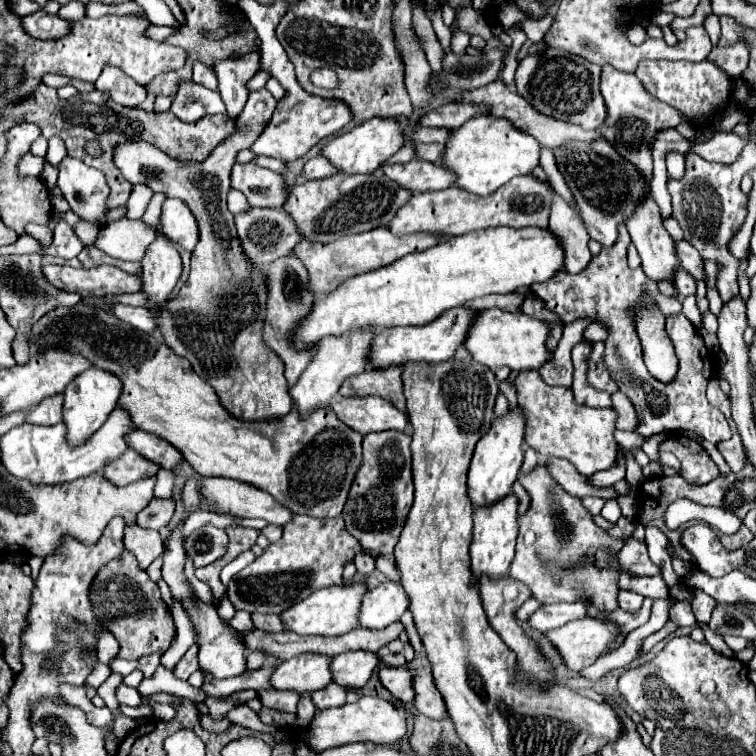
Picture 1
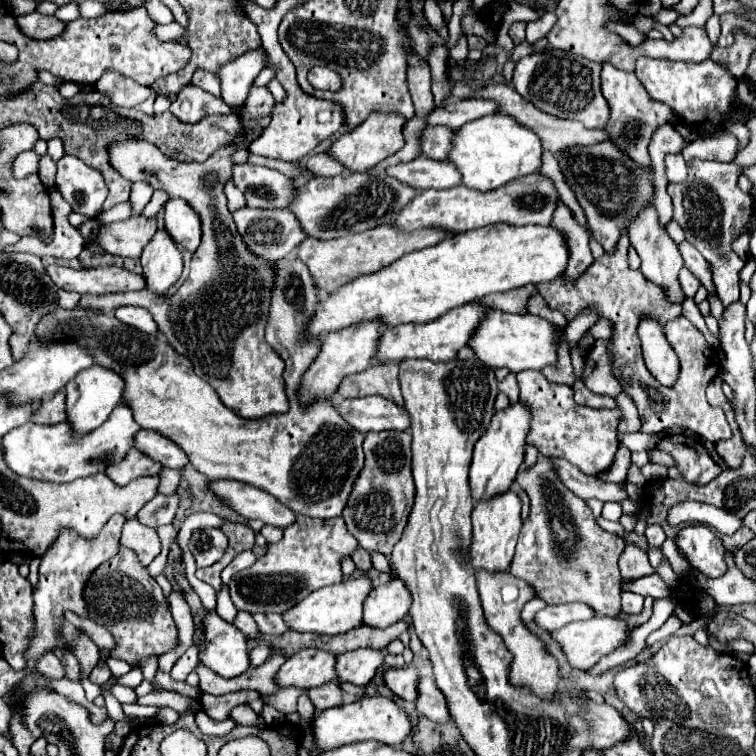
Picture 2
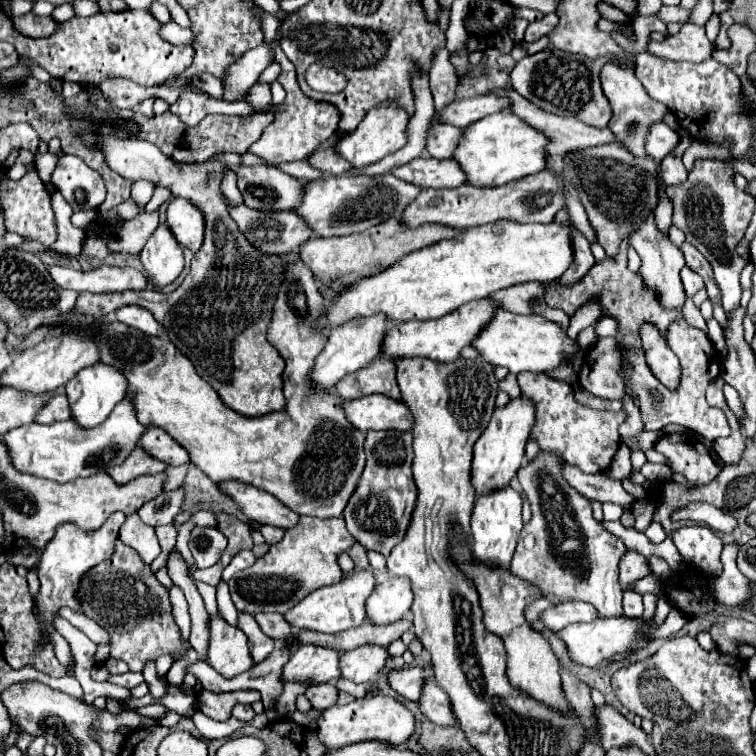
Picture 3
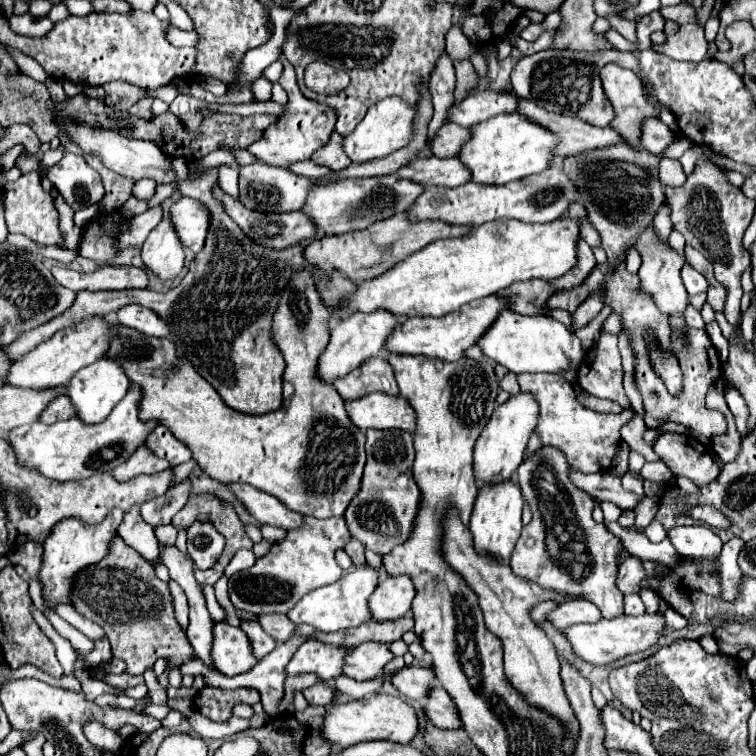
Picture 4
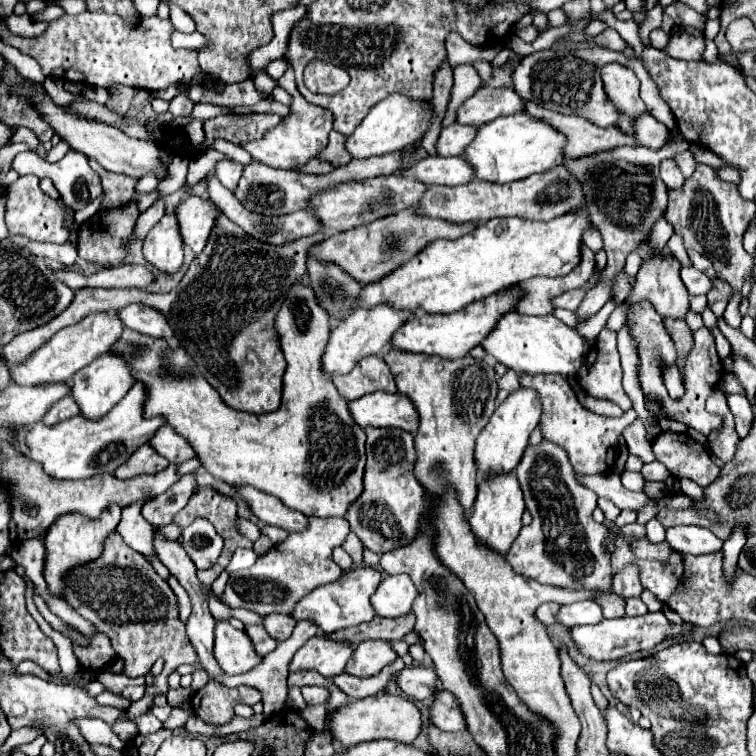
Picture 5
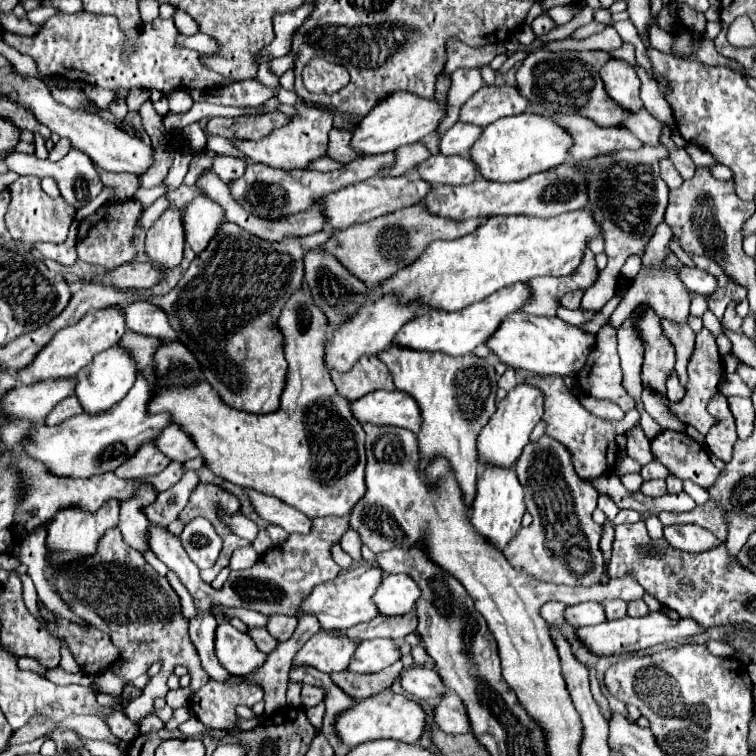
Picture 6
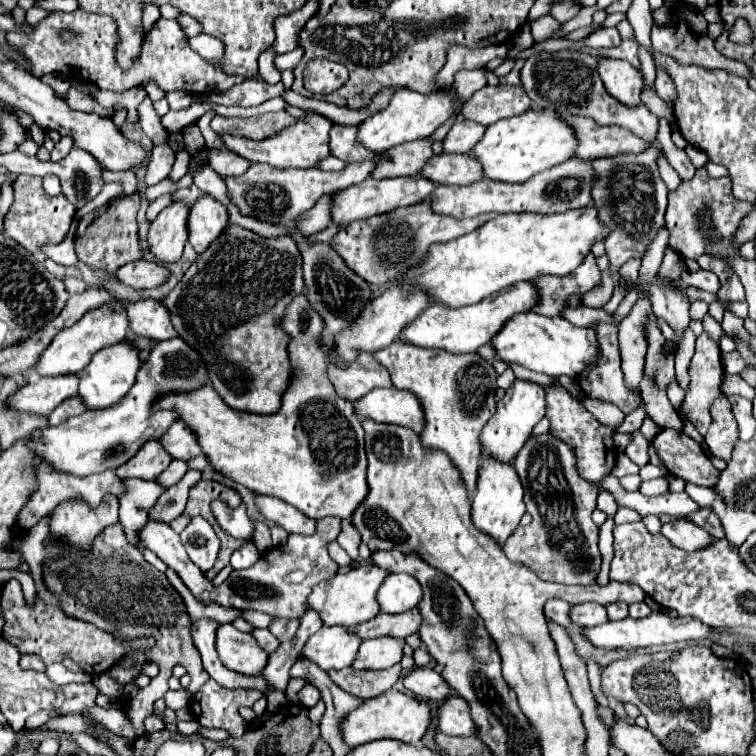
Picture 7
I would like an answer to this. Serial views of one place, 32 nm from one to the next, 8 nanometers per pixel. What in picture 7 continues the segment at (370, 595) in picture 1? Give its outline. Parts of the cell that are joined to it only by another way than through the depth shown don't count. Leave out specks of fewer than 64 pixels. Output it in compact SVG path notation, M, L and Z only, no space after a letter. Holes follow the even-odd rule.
M388 574L382 582L376 600L380 604L380 612L386 614L402 614L412 610L422 596L420 584L412 580L408 574Z

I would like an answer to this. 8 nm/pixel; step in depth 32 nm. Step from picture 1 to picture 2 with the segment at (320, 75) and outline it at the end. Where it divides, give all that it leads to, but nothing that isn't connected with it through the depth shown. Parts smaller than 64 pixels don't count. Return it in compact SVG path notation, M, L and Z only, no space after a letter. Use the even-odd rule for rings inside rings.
M316 66L310 70L308 74L308 82L318 88L318 90L330 90L330 92L336 92L342 88L342 80L336 72L332 72L330 68L324 68L324 66Z

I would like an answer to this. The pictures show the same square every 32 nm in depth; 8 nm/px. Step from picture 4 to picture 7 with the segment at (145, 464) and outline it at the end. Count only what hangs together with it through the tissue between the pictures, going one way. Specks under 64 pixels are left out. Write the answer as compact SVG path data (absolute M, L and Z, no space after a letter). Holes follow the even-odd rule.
M154 440L152 444L144 444L144 448L140 448L140 452L136 452L132 460L128 460L128 464L116 468L116 476L154 480L156 476L160 476L160 472L164 472L164 468L168 468L170 462L172 458Z

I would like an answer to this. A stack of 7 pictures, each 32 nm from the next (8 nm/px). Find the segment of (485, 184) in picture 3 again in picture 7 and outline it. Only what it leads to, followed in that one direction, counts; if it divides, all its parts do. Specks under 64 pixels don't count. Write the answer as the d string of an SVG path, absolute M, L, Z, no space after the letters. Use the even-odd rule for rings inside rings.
M528 110L520 116L490 124L482 140L472 148L472 154L482 164L486 178L500 182L520 182L528 180L528 176L534 176L536 172L544 172L556 164L562 164L574 154L574 148L576 136L556 112Z

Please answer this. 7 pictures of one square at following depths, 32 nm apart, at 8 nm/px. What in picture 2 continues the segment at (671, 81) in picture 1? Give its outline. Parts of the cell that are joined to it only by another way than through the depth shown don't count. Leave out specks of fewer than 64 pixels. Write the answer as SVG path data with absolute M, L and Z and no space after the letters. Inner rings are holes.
M640 58L636 62L636 76L642 82L642 86L648 90L648 94L654 100L660 100L668 104L676 114L680 116L682 124L690 126L698 134L714 134L714 132L730 132L734 134L742 146L748 144L750 132L746 124L732 122L726 128L722 128L722 122L732 112L734 92L736 92L736 78L726 72L720 64L712 60L704 62L672 62L672 60L652 60L652 58Z

